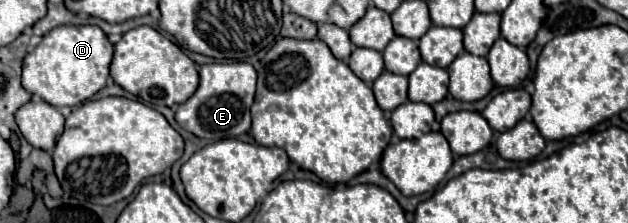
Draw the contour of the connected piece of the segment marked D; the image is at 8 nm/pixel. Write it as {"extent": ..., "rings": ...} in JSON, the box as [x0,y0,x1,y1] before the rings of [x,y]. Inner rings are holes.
{"extent":[22,26,114,106],"rings":[[[58,26],[44,34],[22,66],[22,86],[52,106],[78,106],[104,88],[114,52],[98,26]]]}

